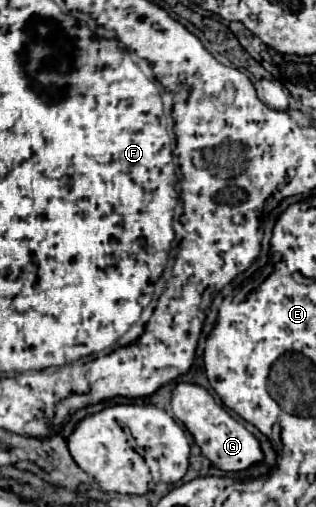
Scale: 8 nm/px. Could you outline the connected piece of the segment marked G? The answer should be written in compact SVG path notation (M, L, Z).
M178 383L172 393L172 413L178 421L186 425L196 445L202 449L202 453L210 459L210 463L216 469L244 471L264 459L260 441L242 423L232 419L228 410L226 411L224 407L216 403L214 397L204 387L190 385L190 383Z

